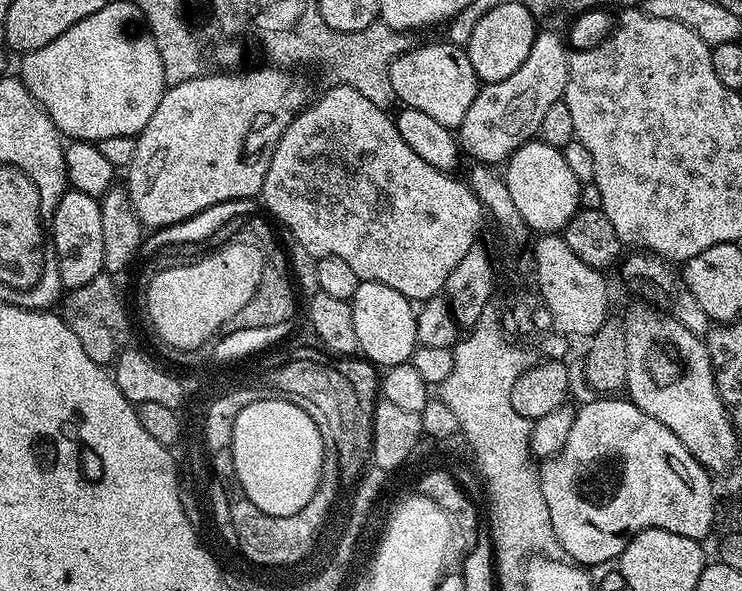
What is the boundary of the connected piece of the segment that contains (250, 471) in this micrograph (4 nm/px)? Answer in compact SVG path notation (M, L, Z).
M261 398L252 405L242 408L233 422L230 455L235 483L239 491L245 492L250 502L254 502L254 506L258 506L258 510L266 514L271 516L298 514L298 510L302 510L302 506L306 506L306 502L314 498L325 475L324 444L326 448L325 433L307 407L300 408L279 398Z

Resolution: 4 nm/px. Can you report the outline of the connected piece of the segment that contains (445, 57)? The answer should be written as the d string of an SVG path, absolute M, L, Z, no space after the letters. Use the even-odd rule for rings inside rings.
M443 43L413 46L409 52L402 53L390 66L390 82L393 97L403 107L422 110L422 114L442 122L442 126L456 130L462 118L466 118L470 102L474 102L478 81L467 51L459 44Z

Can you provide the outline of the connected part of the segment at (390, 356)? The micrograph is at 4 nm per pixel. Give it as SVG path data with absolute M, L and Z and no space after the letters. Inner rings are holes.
M361 280L358 290L354 290L350 303L354 314L354 334L358 334L358 349L363 359L371 360L384 370L411 361L412 351L418 346L417 309L413 301L398 294L398 290L393 290L391 286L382 286L382 282Z

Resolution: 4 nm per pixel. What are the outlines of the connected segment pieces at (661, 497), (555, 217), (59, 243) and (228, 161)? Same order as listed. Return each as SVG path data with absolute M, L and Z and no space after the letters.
M592 398L589 404L584 404L572 417L570 434L566 434L566 442L561 446L559 452L554 458L548 458L543 461L544 464L538 468L538 479L542 498L546 498L546 506L550 510L550 522L552 523L552 532L556 535L557 545L562 549L563 555L569 561L575 562L580 566L589 566L588 564L604 564L607 560L615 561L622 553L624 548L630 543L632 537L637 536L642 530L647 528L661 528L670 530L674 534L682 534L691 540L703 541L704 535L712 528L712 519L716 516L716 508L712 505L712 480L707 468L702 467L696 459L682 446L682 442L662 422L650 418L650 414L642 411L637 404L633 404L627 398Z
M539 138L529 140L513 156L508 157L502 175L510 190L510 198L514 202L514 207L522 213L526 226L533 233L563 233L570 218L581 209L581 184L578 178L574 178L570 166L566 166L563 151L544 143Z
M75 190L65 191L60 197L56 213L50 225L52 244L56 247L56 261L60 271L60 283L71 290L86 286L96 276L104 272L102 262L102 214L97 197Z
M280 66L267 67L256 68L253 72L246 73L245 76L207 76L207 74L201 74L181 84L165 87L162 98L158 102L158 110L154 110L154 114L150 114L150 122L146 122L144 129L135 137L136 149L133 152L132 161L126 167L128 201L132 203L134 214L139 218L145 229L155 230L177 224L215 204L221 204L227 200L246 200L255 197L255 192L257 195L263 189L266 170L270 166L270 158L274 154L286 126L290 126L293 116L301 111L306 104L306 101L304 101L304 84L298 77L291 76L288 73L291 71Z

